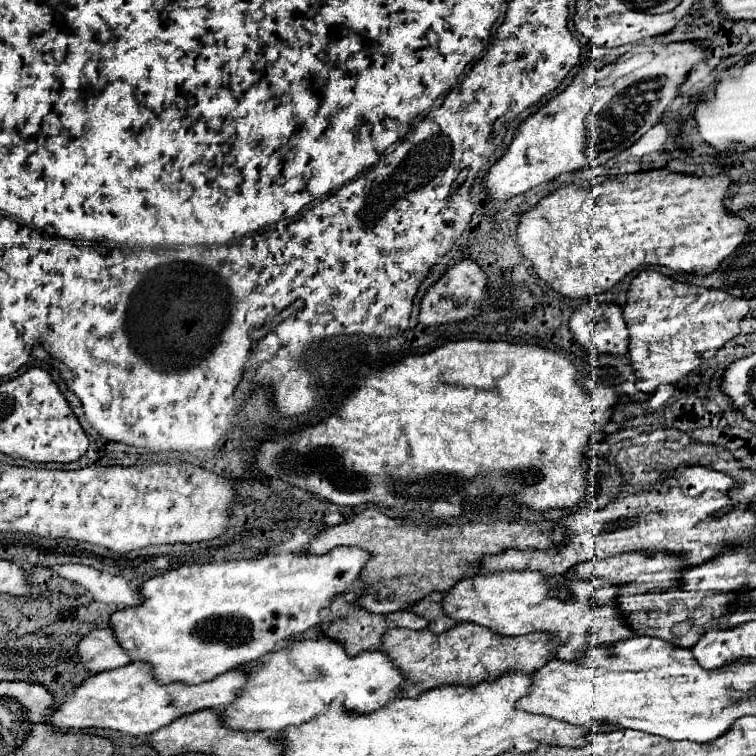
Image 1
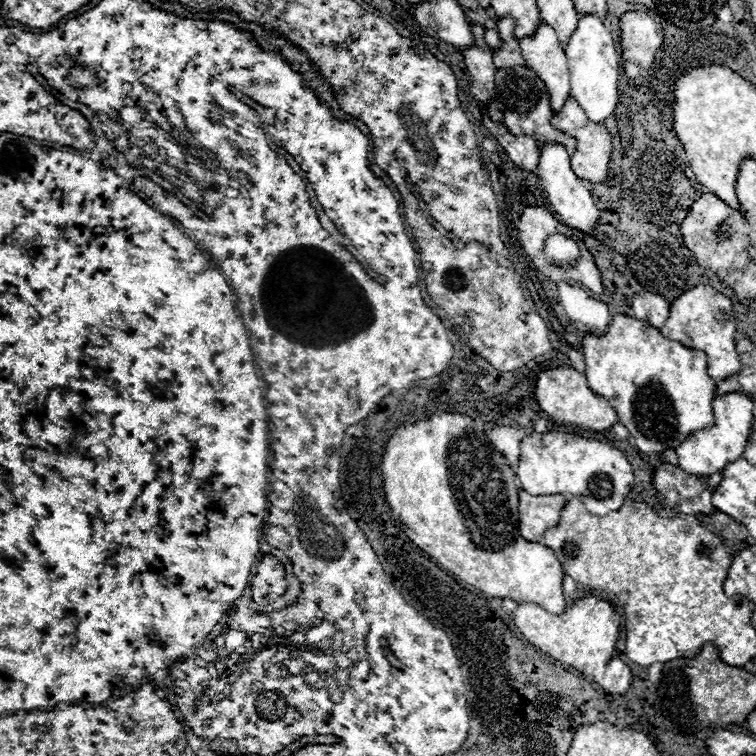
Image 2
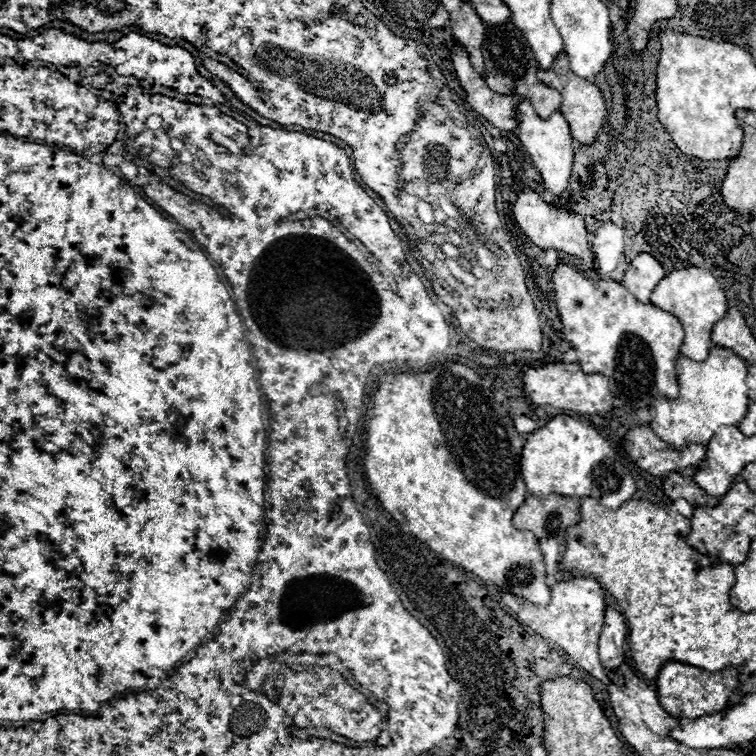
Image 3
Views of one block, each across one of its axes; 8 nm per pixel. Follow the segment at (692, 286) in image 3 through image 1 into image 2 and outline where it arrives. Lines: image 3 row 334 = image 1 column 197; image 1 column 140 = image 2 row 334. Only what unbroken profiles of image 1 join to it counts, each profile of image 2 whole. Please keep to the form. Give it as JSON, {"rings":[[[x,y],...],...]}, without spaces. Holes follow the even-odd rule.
{"rings":[[[696,286],[684,292],[684,296],[678,296],[670,304],[670,314],[668,320],[664,322],[664,328],[660,332],[676,340],[688,348],[702,350],[708,356],[708,374],[718,382],[724,380],[732,374],[740,372],[740,360],[736,354],[736,324],[734,324],[734,314],[732,314],[732,300],[714,290],[712,286]]]}

